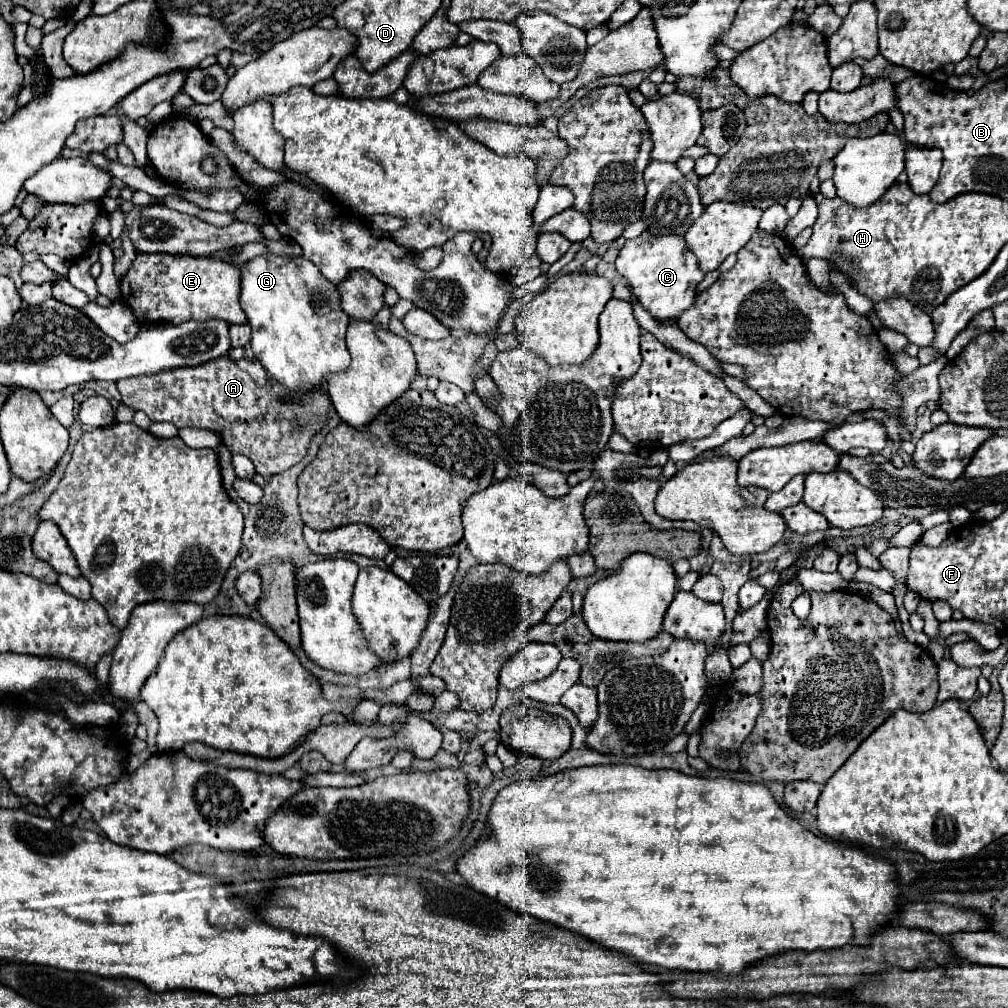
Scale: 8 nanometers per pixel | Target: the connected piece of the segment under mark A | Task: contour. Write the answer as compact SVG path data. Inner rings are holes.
M226 356L194 368L168 370L152 376L124 378L124 380L118 380L116 386L118 386L118 392L122 394L122 402L132 410L146 412L152 422L172 422L176 428L208 428L208 430L220 432L226 446L236 454L248 456L254 462L256 472L262 476L280 474L292 468L296 462L300 462L306 456L312 436L326 426L326 414L330 406L330 398L320 390L308 394L308 398L298 396L294 392L288 392L280 384L270 384L260 362L230 360ZM296 418L304 422L302 430L292 428L292 420Z

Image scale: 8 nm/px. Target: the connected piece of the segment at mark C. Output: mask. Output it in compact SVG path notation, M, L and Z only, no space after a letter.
M642 232L634 240L626 240L616 258L618 272L628 280L636 302L644 306L658 322L672 322L696 304L696 286L702 282L704 272L698 268L696 258L688 252L684 238L676 236L652 236Z

